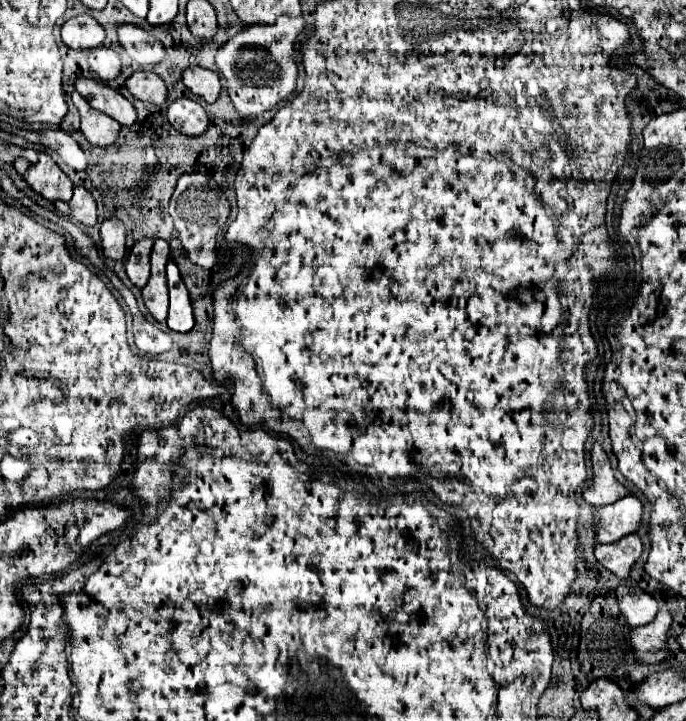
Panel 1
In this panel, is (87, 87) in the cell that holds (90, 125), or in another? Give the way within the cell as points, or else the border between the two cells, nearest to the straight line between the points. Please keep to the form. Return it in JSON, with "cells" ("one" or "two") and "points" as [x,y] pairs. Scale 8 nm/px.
{"cells":"two","points":[[75,91],[81,94],[85,100],[88,100],[94,109],[104,112],[113,120],[119,122],[124,129]]}

